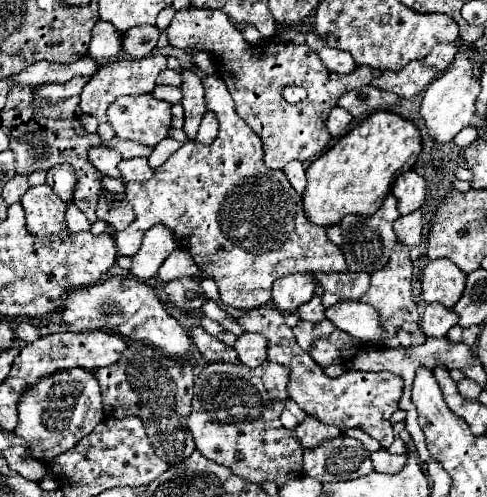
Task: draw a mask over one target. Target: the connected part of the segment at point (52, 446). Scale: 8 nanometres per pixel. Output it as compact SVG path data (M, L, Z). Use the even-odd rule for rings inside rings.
M62 369L48 377L42 377L36 385L24 389L18 401L18 437L28 441L28 455L46 463L52 461L54 455L72 449L80 437L86 437L98 421L104 419L102 399L98 381L86 369Z

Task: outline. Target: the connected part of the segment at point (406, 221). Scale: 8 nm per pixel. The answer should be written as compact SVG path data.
M416 209L410 215L402 215L394 221L394 231L398 235L398 239L408 245L414 247L422 241L422 221L424 221L424 211Z

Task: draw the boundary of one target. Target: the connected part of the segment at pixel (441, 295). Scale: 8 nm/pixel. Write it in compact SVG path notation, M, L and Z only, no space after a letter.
M434 259L426 265L422 275L422 299L426 303L442 303L454 307L462 297L466 273L462 273L450 259Z

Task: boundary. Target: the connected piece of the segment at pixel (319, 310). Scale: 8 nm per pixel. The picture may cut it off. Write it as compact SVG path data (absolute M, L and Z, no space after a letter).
M318 287L316 291L314 291L314 297L308 301L308 303L304 303L304 305L300 305L298 307L298 317L302 319L302 321L312 321L312 323L316 323L316 321L322 321L324 319L324 307L322 307L322 293L324 293L324 289L322 287Z

